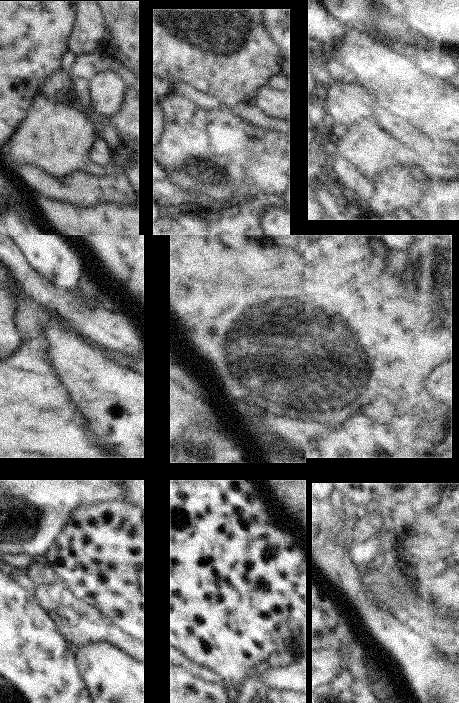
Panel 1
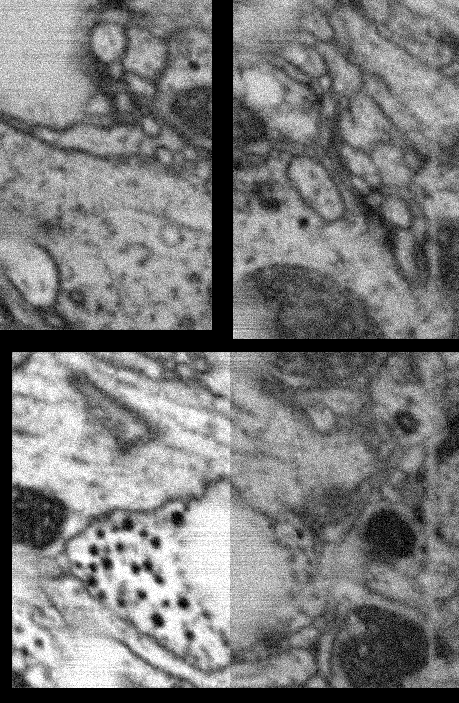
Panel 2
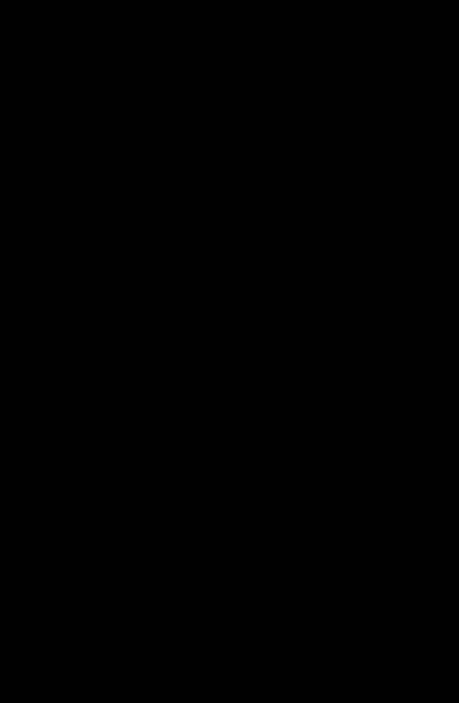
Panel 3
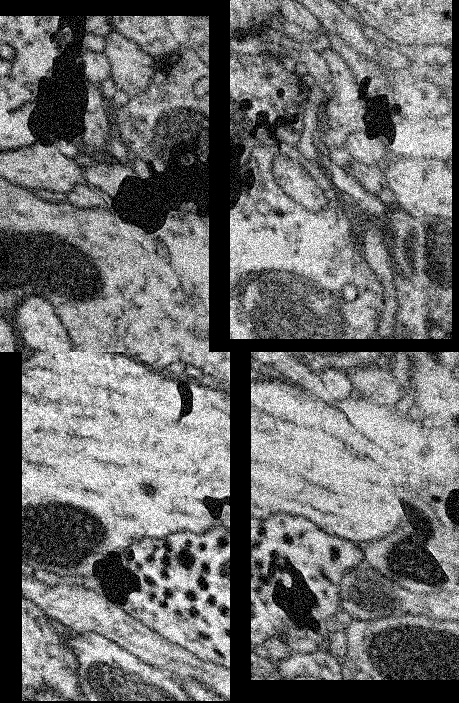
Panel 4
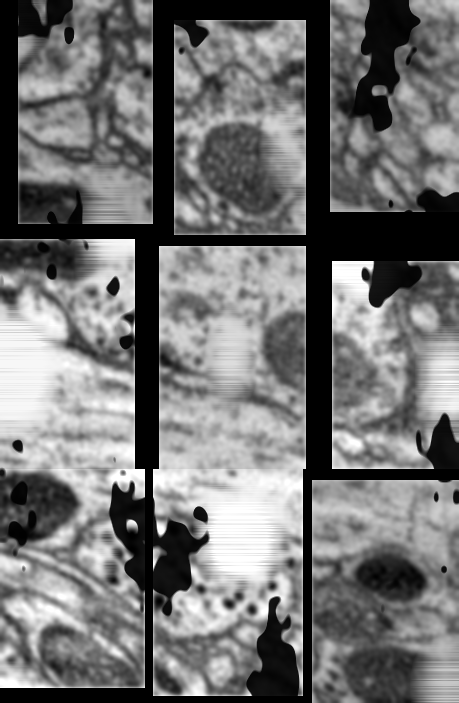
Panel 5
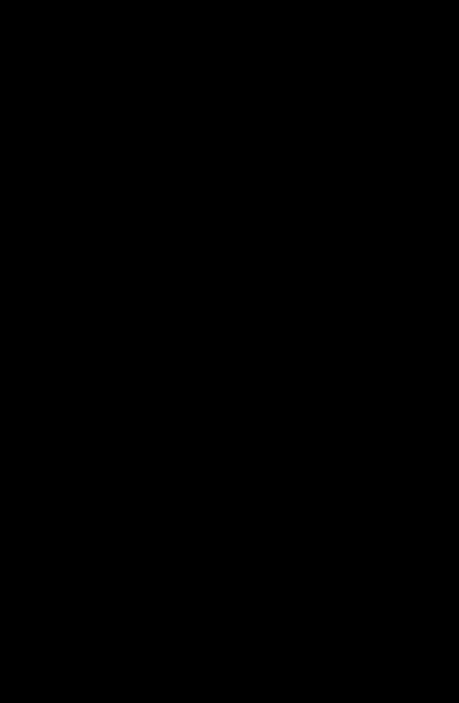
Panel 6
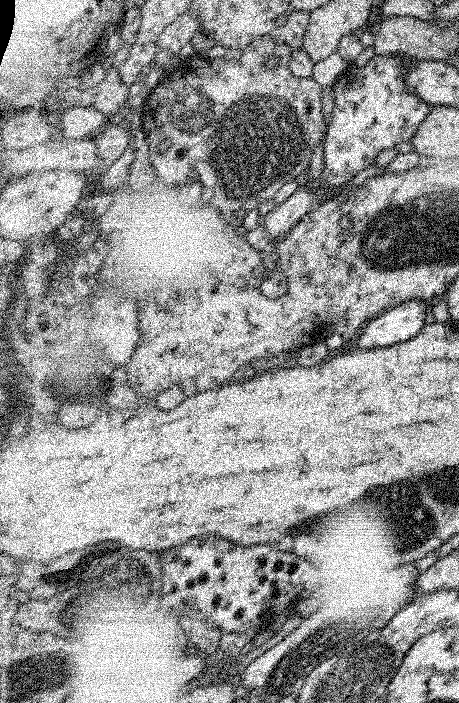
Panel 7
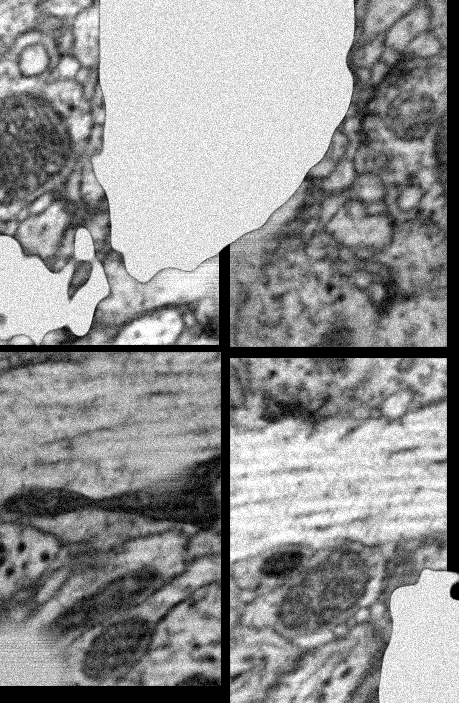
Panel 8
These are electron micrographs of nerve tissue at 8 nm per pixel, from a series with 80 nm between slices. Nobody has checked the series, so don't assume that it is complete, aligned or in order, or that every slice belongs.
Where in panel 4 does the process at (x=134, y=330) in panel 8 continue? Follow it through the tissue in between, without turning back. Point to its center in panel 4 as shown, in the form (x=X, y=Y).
(x=38, y=324)

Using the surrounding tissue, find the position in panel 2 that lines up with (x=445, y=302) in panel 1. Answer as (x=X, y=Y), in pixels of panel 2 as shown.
(x=456, y=282)

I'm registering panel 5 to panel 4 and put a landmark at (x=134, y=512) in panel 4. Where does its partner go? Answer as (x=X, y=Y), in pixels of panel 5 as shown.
(x=91, y=483)

